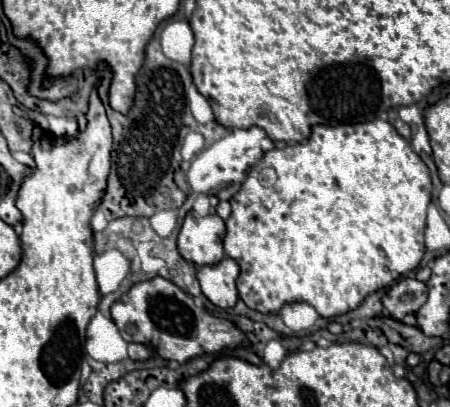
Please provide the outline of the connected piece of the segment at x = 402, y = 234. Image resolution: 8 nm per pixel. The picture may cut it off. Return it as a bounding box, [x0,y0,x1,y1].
[224,119,432,319]

